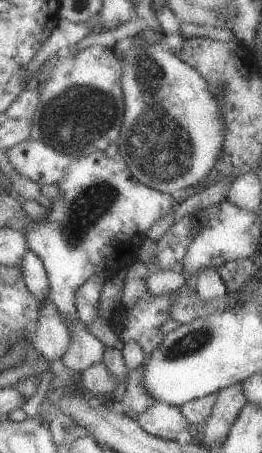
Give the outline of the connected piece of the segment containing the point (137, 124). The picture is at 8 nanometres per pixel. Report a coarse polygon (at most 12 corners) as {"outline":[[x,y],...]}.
{"outline":[[116,43],[117,156],[172,196],[222,153],[221,105],[163,43]]}

